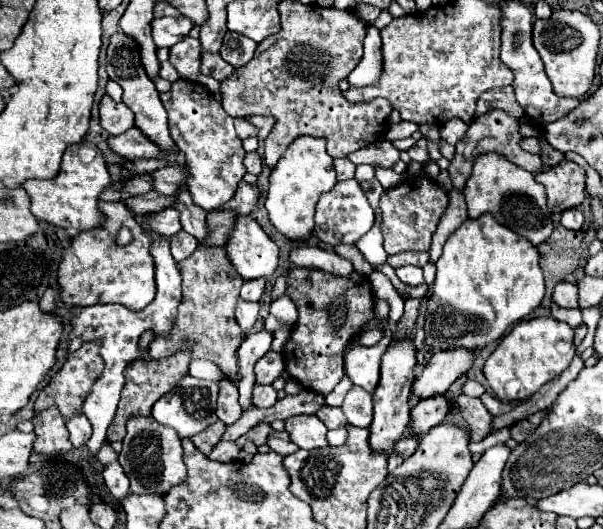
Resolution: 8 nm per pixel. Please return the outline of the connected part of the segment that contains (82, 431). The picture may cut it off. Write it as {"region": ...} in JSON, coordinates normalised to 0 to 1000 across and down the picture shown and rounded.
{"region":[[[123,783],[116,794],[109,794],[109,809],[116,817],[116,836],[133,847],[146,828],[149,828],[149,798],[143,794],[139,783]]]}

